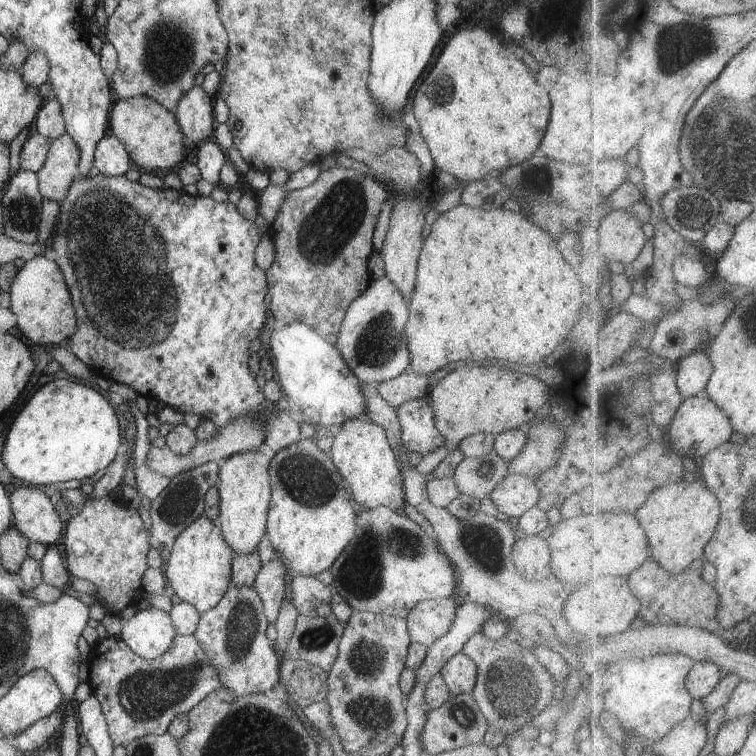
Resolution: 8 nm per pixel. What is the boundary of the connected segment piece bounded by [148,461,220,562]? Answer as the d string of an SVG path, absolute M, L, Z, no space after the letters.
M211 461L174 476L170 479L170 484L150 504L148 510L151 519L149 542L151 548L158 550L165 562L172 553L176 538L204 514L204 498L210 488L218 485L219 466L220 463Z

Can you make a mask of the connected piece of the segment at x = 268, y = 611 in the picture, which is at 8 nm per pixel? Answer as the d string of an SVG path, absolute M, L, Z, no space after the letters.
M278 556L262 565L255 579L253 590L259 595L263 605L263 614L269 624L275 624L282 600L286 598L285 577L288 568Z

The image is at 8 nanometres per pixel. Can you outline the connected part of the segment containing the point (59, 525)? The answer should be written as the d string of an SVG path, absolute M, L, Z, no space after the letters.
M27 485L10 495L13 527L29 543L52 546L62 536L64 522L54 509L51 499L40 488Z

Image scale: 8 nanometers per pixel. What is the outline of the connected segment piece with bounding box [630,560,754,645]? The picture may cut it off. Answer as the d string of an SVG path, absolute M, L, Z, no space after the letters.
M656 560L646 562L646 566L642 566L640 570L636 570L632 574L630 586L634 594L638 594L638 598L642 600L644 608L640 612L640 616L650 622L650 624L664 624L664 625L682 625L686 624L688 627L706 629L722 639L727 643L736 645L737 642L746 640L752 630L754 624L745 617L741 625L736 628L724 628L720 618L718 618L718 610L721 610L722 596L718 592L716 586L712 586L704 580L704 560L694 562L694 566L686 572L680 574L670 574L666 568L662 568Z

